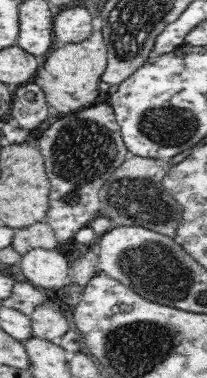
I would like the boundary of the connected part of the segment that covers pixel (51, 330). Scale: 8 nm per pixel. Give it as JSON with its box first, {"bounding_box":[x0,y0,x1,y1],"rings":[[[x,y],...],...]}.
{"bounding_box":[29,304,67,346],"rings":[[[50,304],[39,305],[29,315],[31,329],[35,337],[45,339],[60,346],[61,336],[67,332],[67,319],[58,309]]]}

